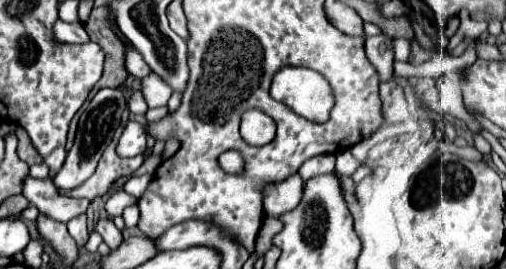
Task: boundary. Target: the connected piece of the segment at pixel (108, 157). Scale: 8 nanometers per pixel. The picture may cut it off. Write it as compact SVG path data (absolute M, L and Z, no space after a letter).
M121 123L115 130L113 139L107 146L107 151L103 153L103 157L101 157L95 173L83 185L79 185L77 189L73 189L73 193L69 193L69 197L73 195L73 197L83 197L83 199L93 201L95 197L101 197L101 195L109 193L111 187L113 187L113 183L117 179L131 177L141 167L141 163L143 163L143 157L141 155L131 157L131 159L117 157L116 146L124 128L125 125Z

